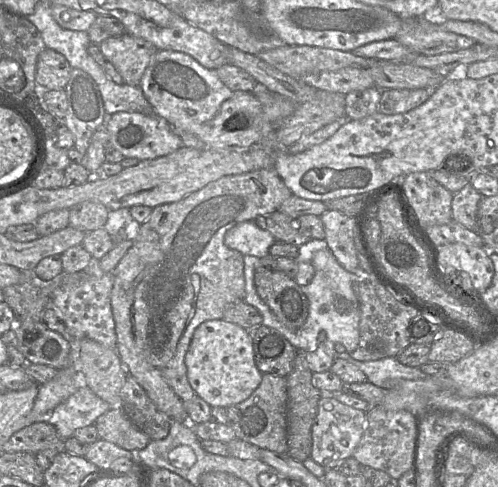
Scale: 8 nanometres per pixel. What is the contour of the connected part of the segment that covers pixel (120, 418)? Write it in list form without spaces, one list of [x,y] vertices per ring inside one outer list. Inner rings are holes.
[[[113,407],[99,416],[94,426],[100,439],[135,453],[151,442],[149,436],[129,419],[121,407]]]

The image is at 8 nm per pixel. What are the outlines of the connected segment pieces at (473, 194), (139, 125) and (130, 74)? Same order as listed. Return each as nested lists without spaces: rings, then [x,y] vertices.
[[[466,185],[459,192],[453,194],[452,219],[465,228],[478,232],[477,211],[482,195],[472,187]]]
[[[117,112],[108,116],[105,126],[110,134],[111,144],[125,158],[136,158],[139,161],[153,160],[166,156],[183,146],[181,138],[168,122],[155,114]]]
[[[127,32],[99,44],[107,61],[119,72],[124,83],[139,86],[152,55],[157,51],[148,41]]]

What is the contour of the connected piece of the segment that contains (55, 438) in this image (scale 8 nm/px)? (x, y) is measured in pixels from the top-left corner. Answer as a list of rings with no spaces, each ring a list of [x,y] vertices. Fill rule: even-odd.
[[[36,422],[15,432],[3,445],[4,453],[29,452],[36,455],[46,449],[65,451],[65,440],[62,440],[52,424]]]

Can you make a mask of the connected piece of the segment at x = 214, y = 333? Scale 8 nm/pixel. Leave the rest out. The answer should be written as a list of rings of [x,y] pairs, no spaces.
[[[223,319],[206,321],[196,328],[185,365],[195,394],[211,407],[229,408],[245,401],[260,385],[263,375],[255,364],[248,330]]]

